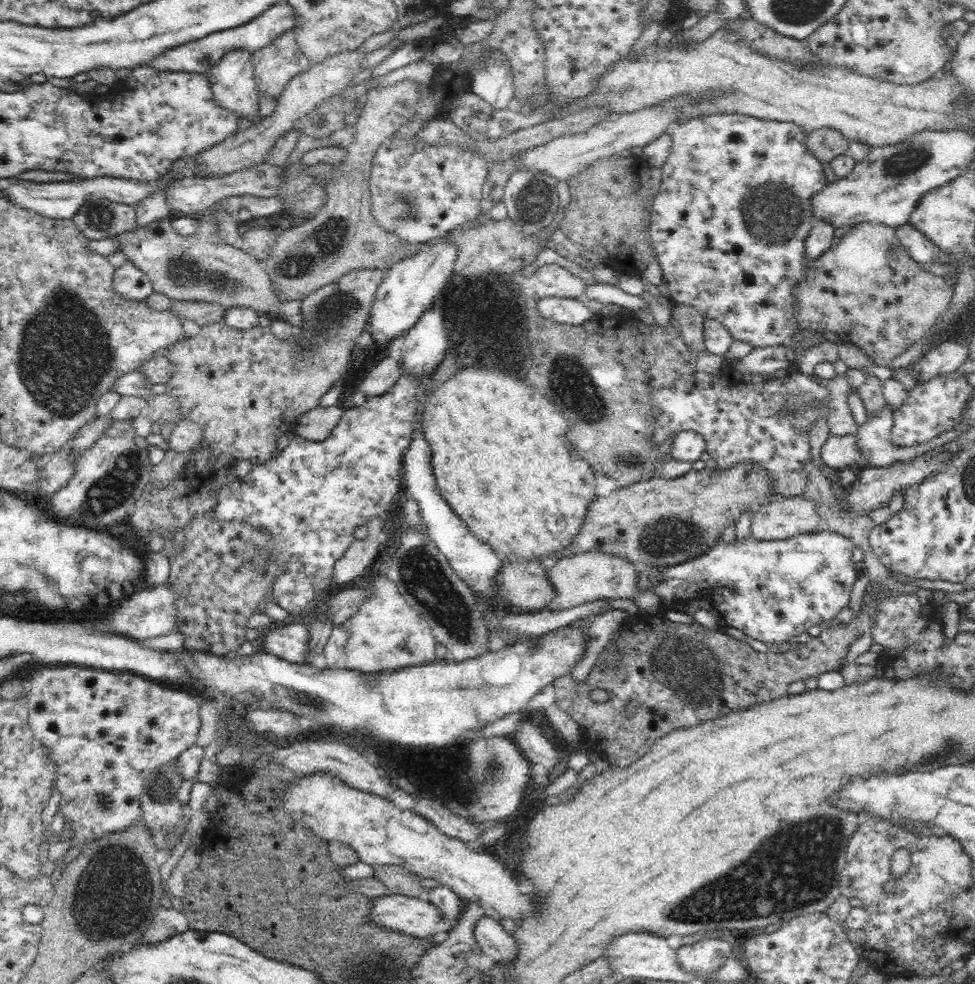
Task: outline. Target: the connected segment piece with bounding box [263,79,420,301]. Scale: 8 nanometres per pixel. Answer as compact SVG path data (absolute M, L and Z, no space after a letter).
M404 79L387 87L372 88L366 93L366 104L352 126L354 142L325 185L325 206L313 220L279 231L272 254L263 262L280 299L302 300L326 284L338 281L351 270L389 269L392 263L418 252L419 246L401 242L372 217L369 181L376 150L412 118L419 101L419 90L417 82Z

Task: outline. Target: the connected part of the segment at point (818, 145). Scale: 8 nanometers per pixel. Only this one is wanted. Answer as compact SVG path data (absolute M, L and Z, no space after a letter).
M819 128L807 135L808 149L822 165L828 166L834 158L849 152L849 138L834 128Z

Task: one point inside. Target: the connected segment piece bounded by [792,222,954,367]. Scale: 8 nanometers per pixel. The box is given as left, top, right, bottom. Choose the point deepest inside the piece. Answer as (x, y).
(866, 288)

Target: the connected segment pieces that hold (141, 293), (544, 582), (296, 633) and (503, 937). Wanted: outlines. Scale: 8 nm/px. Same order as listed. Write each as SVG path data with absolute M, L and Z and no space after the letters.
M125 261L116 268L113 277L114 290L126 300L147 300L154 291L150 278L132 261Z
M506 560L496 576L498 596L521 606L530 612L540 612L550 606L554 595L554 585L548 571L536 560Z
M280 624L266 634L262 646L265 646L265 652L268 654L274 654L291 663L304 664L309 660L310 638L308 628L304 624Z
M480 918L478 924L474 926L474 938L480 945L480 951L486 955L486 958L492 958L494 964L506 966L514 960L518 954L516 939L510 932L504 931L498 920Z

